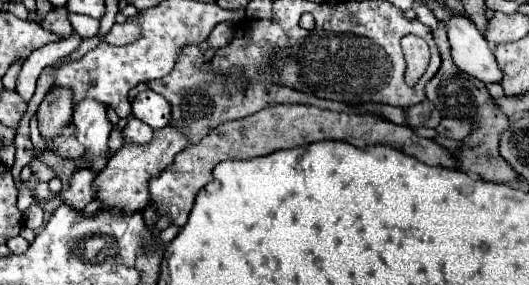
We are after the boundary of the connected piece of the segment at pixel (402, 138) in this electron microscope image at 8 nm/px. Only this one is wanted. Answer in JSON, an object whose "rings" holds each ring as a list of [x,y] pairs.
{"rings":[[[274,105],[274,107],[266,107],[254,115],[248,115],[244,119],[218,125],[198,145],[188,145],[184,151],[180,151],[174,157],[174,163],[170,167],[160,171],[158,177],[150,179],[150,183],[148,183],[150,199],[160,217],[168,217],[172,221],[172,225],[182,227],[192,209],[196,189],[202,189],[210,181],[210,173],[220,161],[224,161],[224,159],[246,161],[246,159],[254,159],[260,155],[270,155],[278,149],[294,149],[294,147],[302,147],[308,143],[324,141],[324,139],[346,141],[360,149],[366,149],[372,145],[386,145],[386,147],[404,151],[406,155],[416,157],[418,161],[422,161],[426,165],[440,165],[440,167],[450,167],[450,169],[458,167],[456,159],[446,149],[442,149],[438,143],[416,135],[416,145],[414,145],[414,131],[410,127],[382,121],[376,117],[368,117],[368,115],[356,115],[356,113],[348,115],[348,113],[324,111],[324,109],[308,107],[308,105]]]}

